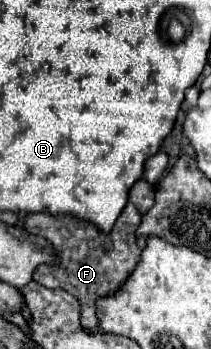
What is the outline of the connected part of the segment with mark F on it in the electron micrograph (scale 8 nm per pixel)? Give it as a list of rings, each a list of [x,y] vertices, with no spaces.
[[[128,202],[122,214],[118,216],[112,234],[102,234],[90,222],[78,220],[76,216],[52,216],[48,212],[36,212],[26,216],[26,230],[52,242],[56,254],[60,256],[58,266],[40,266],[34,280],[46,288],[62,288],[68,294],[76,296],[82,306],[80,322],[84,328],[92,330],[100,326],[96,316],[96,300],[118,292],[118,286],[124,286],[126,278],[134,272],[136,264],[140,262],[140,248],[136,244],[134,234],[140,224],[140,218],[142,216],[136,206]]]

